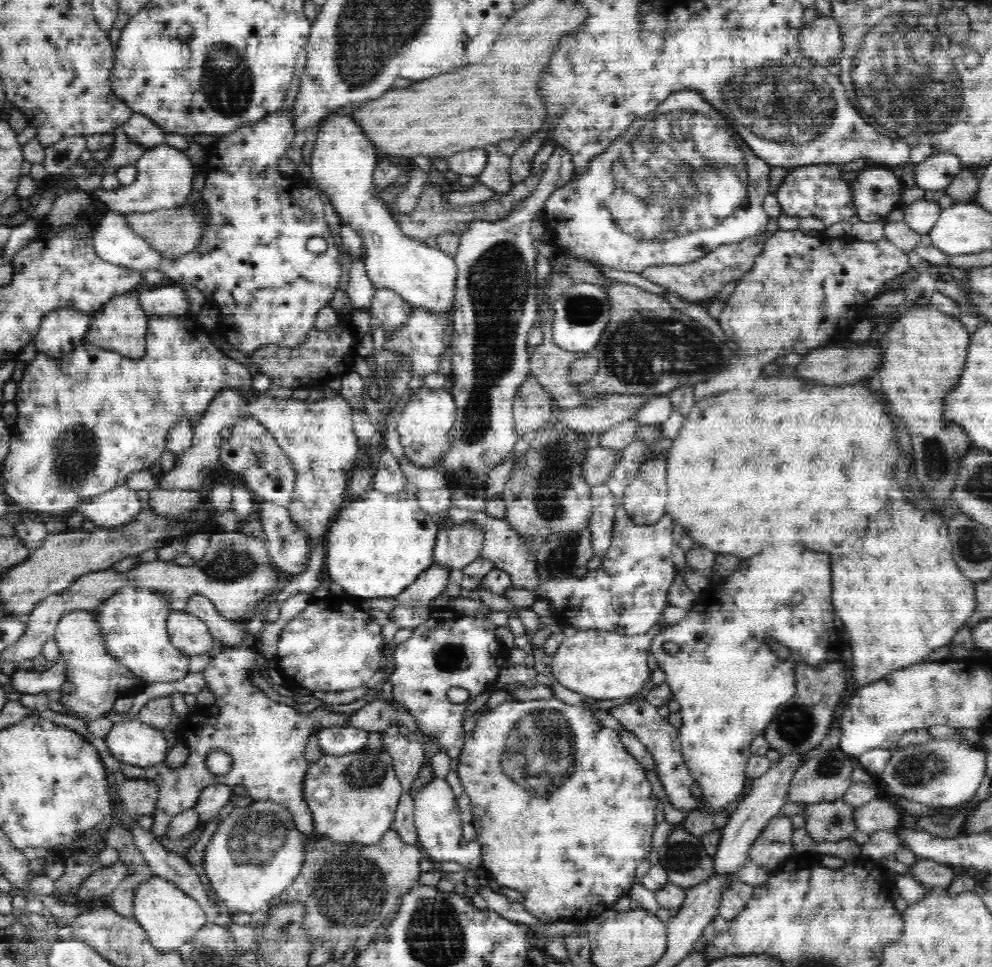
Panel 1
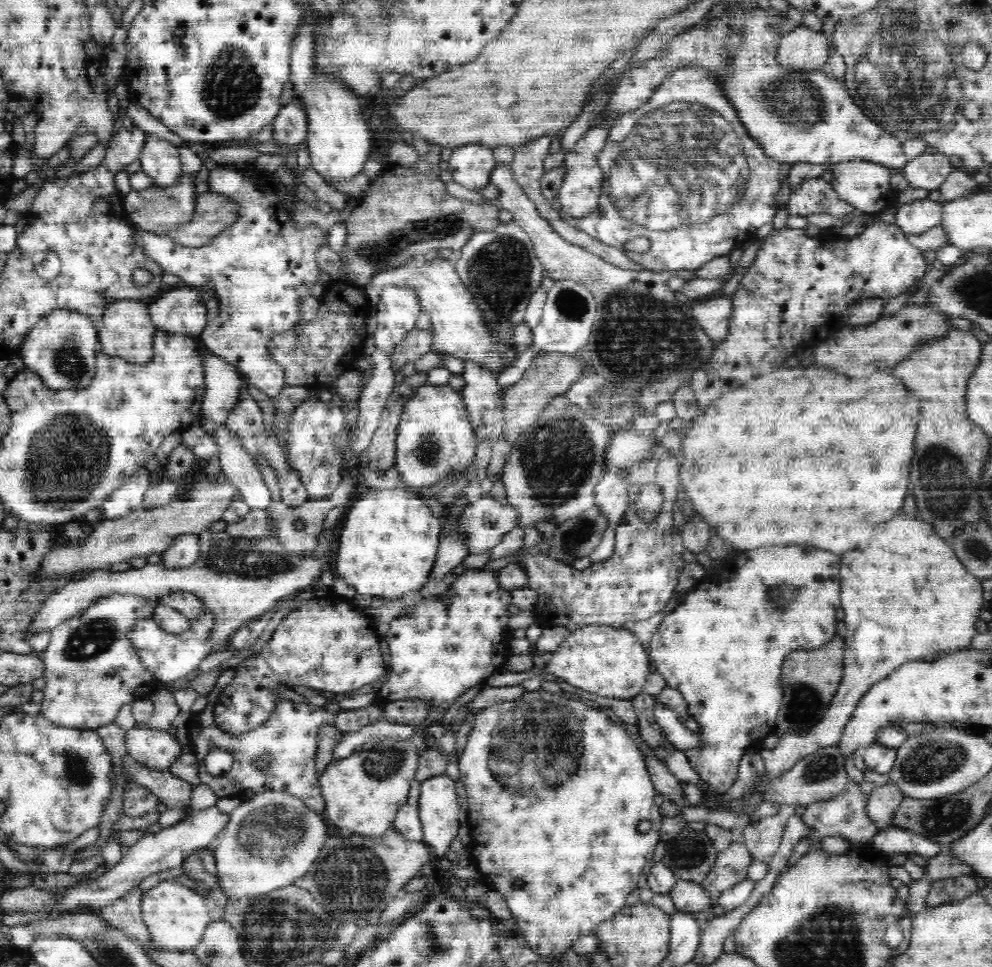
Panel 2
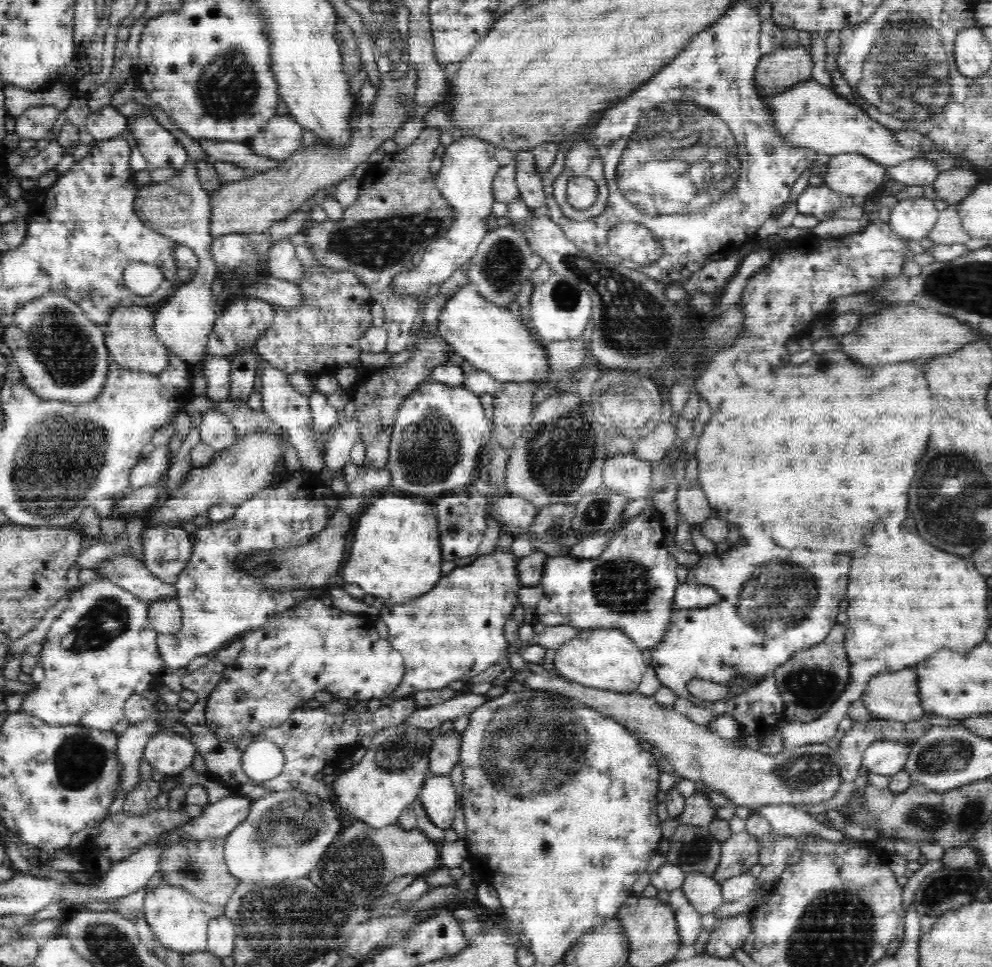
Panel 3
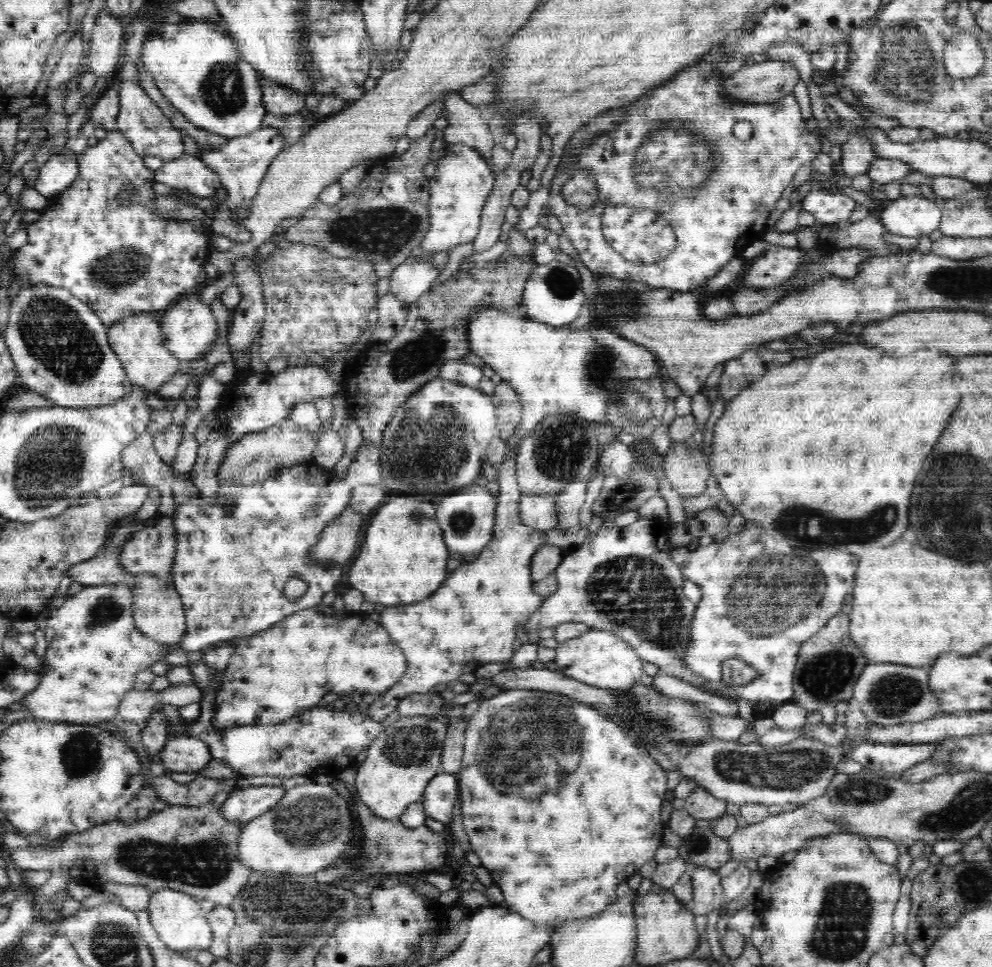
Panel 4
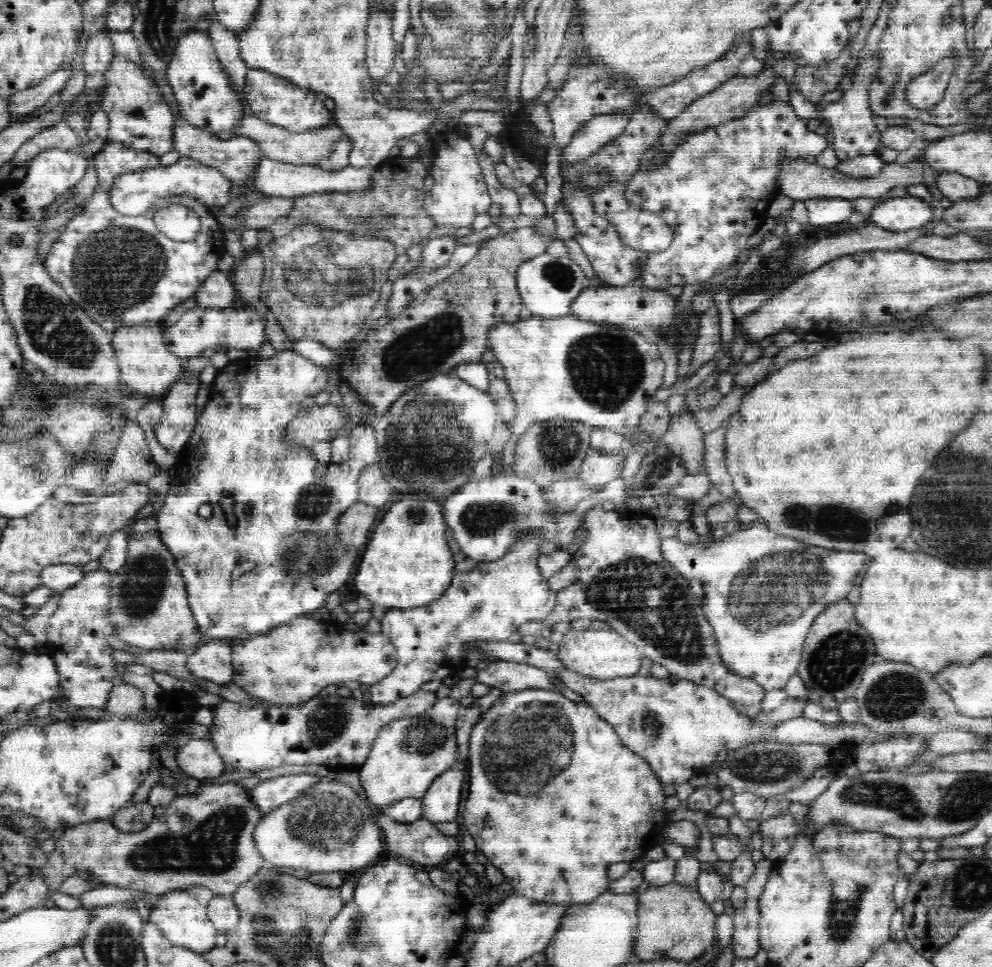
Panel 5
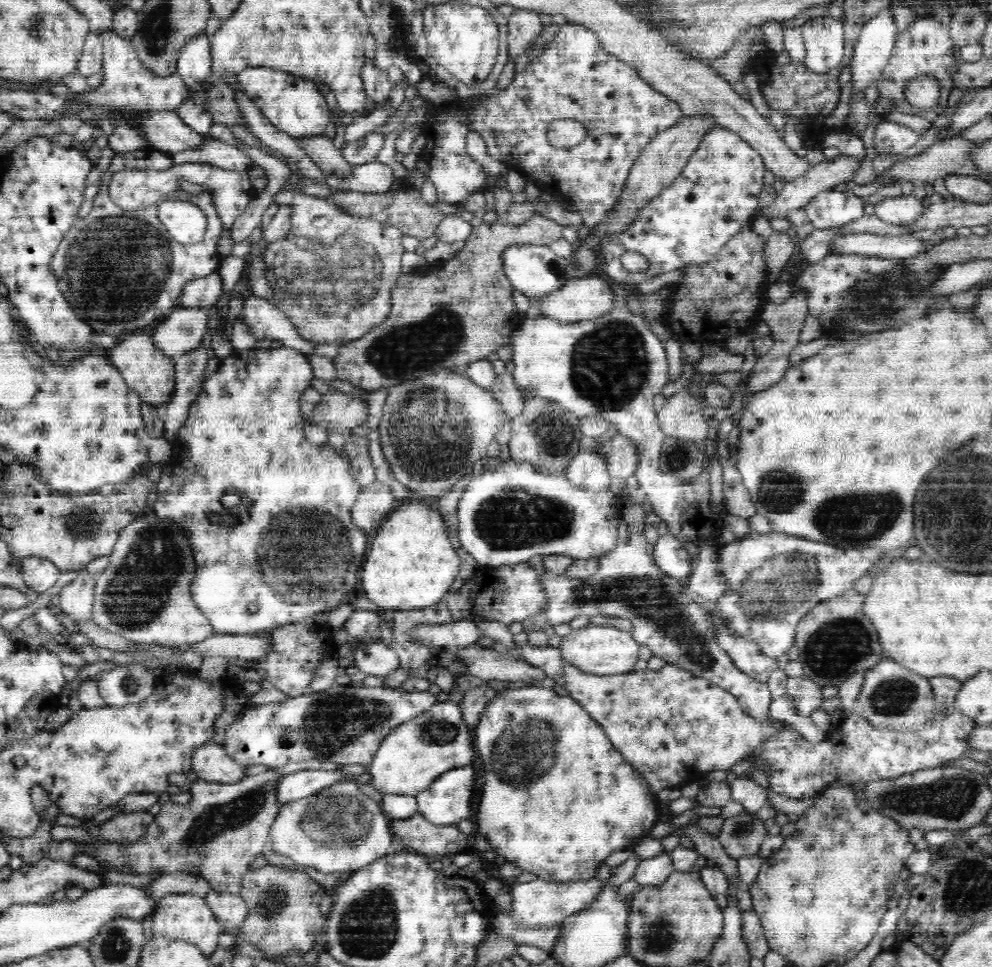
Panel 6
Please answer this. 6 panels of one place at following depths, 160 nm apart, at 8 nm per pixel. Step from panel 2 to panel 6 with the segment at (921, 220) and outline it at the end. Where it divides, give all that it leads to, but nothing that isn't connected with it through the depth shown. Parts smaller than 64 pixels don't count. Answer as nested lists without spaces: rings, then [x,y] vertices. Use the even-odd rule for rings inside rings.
[[[913,194],[887,198],[875,205],[875,215],[880,220],[900,226],[918,220],[924,211],[922,201]]]

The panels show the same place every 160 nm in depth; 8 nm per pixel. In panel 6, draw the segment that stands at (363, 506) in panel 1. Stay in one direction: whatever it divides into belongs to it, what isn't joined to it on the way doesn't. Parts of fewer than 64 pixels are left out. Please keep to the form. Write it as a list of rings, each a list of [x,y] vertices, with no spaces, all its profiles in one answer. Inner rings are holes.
[[[404,504],[382,524],[368,550],[364,574],[360,576],[366,596],[386,610],[426,609],[450,590],[461,561],[452,548],[443,517],[428,504]]]

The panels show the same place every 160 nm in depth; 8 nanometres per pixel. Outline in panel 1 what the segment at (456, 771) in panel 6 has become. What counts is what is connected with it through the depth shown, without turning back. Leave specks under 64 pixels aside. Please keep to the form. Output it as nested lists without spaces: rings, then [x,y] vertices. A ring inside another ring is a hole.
[[[434,778],[432,782],[426,784],[416,792],[413,797],[415,802],[414,820],[417,830],[417,842],[422,849],[425,850],[426,856],[438,865],[441,862],[454,861],[460,863],[462,866],[470,870],[480,870],[482,868],[482,852],[481,845],[474,839],[466,845],[460,845],[462,840],[462,819],[460,811],[458,810],[457,800],[452,793],[452,789],[444,778]]]

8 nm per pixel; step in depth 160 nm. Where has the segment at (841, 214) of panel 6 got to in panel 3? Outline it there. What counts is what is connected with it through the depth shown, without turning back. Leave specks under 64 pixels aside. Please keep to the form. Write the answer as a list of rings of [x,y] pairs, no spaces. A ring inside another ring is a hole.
[[[808,185],[796,199],[797,210],[800,214],[814,215],[818,221],[832,218],[839,210],[850,208],[857,201],[851,196],[837,193],[829,186]]]

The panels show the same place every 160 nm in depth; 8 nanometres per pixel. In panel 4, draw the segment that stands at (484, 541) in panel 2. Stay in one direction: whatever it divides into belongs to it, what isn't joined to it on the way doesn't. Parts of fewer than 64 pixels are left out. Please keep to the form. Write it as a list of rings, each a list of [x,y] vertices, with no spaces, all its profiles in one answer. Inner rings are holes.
[[[523,495],[520,498],[520,519],[536,530],[548,531],[556,528],[556,496]]]

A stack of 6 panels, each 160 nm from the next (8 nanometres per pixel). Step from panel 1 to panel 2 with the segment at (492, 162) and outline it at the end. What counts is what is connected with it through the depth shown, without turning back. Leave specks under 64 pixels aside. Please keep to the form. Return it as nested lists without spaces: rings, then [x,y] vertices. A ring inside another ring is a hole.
[[[497,163],[490,182],[499,190],[499,197],[496,199],[498,205],[511,212],[514,223],[528,233],[532,239],[536,256],[542,261],[547,274],[554,281],[572,280],[583,285],[594,295],[598,311],[588,343],[577,352],[577,358],[580,356],[585,360],[589,358],[588,364],[592,364],[596,372],[602,378],[610,380],[612,384],[625,386],[625,388],[633,386],[640,390],[650,384],[656,384],[660,380],[684,374],[684,372],[690,374],[695,369],[699,369],[705,361],[710,362],[716,344],[713,344],[712,338],[706,334],[706,331],[694,318],[691,303],[679,302],[676,299],[676,293],[668,288],[668,279],[676,275],[676,272],[648,271],[646,269],[642,269],[642,272],[624,270],[623,267],[614,266],[578,243],[568,242],[555,231],[555,227],[546,218],[541,217],[534,201],[516,182],[511,165]]]

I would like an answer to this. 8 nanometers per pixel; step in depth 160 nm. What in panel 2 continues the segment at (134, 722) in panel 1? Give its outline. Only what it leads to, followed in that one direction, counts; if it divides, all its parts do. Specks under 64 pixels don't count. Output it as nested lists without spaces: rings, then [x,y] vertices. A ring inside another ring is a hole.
[[[138,728],[125,734],[127,754],[151,770],[169,770],[182,752],[184,735],[172,736],[166,731]]]

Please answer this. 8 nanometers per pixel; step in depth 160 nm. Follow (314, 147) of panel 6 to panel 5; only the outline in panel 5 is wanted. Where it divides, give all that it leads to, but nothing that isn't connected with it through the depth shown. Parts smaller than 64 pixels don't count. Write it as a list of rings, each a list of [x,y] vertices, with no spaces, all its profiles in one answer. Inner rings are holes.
[[[249,113],[242,118],[242,124],[234,129],[237,129],[238,133],[235,136],[255,140],[263,156],[288,164],[318,164],[331,154],[335,145],[345,136],[342,128],[337,124],[331,124],[316,131],[290,132],[284,127],[264,122],[261,118]]]

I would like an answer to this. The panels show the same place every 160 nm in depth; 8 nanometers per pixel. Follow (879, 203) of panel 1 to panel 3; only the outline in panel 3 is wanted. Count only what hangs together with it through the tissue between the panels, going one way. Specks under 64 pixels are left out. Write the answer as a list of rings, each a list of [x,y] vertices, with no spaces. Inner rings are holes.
[[[858,153],[834,155],[826,165],[824,184],[857,202],[879,195],[887,180],[884,165]]]

